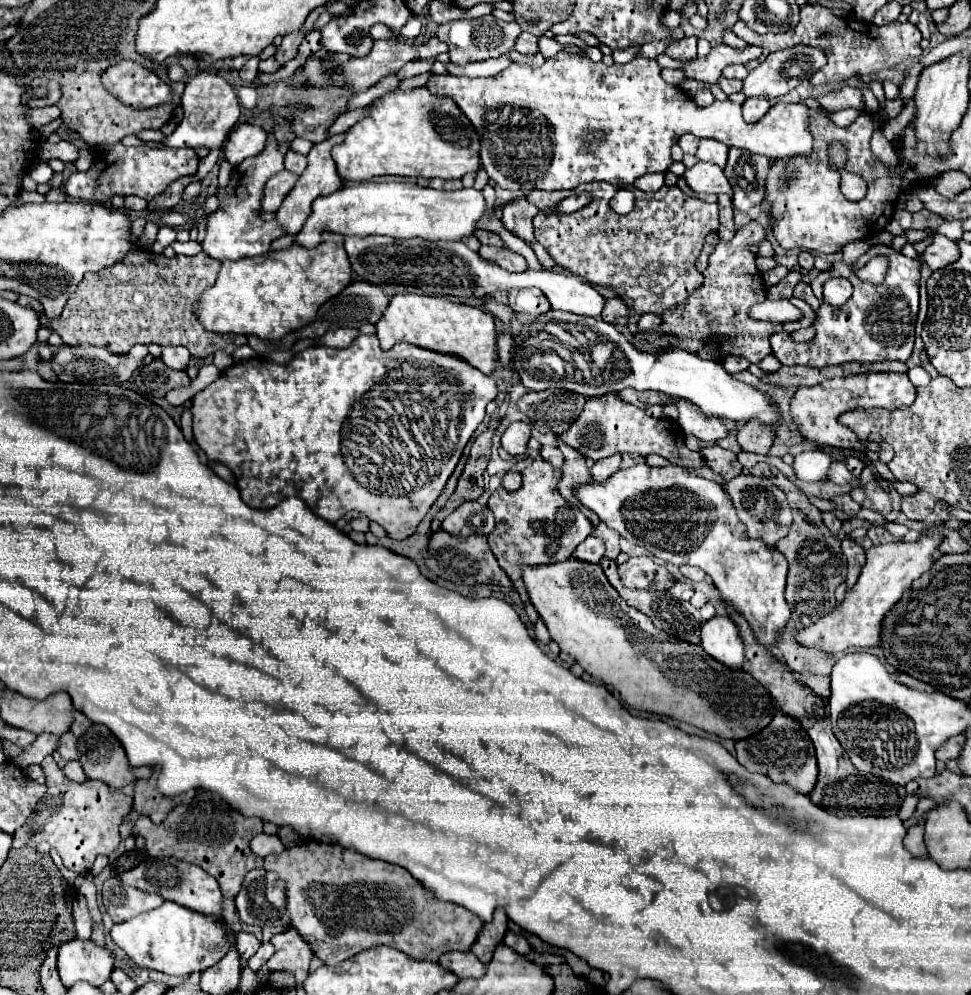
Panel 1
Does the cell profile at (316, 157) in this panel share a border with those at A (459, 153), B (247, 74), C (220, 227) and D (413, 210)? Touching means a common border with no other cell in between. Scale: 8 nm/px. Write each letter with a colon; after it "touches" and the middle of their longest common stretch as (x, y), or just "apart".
A: touches (335, 161)
B: apart
C: touches (280, 226)
D: touches (312, 204)

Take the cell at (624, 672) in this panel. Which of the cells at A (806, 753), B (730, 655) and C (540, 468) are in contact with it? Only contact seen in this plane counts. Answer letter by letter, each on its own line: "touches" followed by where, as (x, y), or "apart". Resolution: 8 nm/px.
A: touches (756, 732)
B: touches (718, 660)
C: touches (524, 584)

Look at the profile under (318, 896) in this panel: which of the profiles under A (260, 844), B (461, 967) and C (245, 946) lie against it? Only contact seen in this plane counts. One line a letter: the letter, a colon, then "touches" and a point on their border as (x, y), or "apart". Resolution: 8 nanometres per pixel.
A: touches (273, 853)
B: touches (452, 950)
C: apart

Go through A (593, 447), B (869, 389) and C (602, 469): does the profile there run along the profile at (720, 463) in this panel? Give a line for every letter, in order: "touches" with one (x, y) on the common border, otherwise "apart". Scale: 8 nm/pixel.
A: touches (702, 458)
B: apart
C: apart

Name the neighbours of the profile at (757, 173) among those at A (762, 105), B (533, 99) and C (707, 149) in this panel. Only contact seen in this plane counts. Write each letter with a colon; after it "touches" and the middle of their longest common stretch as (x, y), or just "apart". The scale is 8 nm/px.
A: apart
B: touches (751, 152)
C: touches (727, 157)

